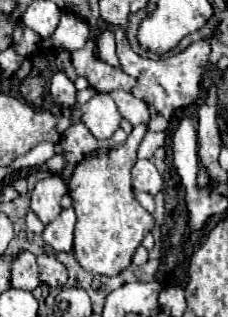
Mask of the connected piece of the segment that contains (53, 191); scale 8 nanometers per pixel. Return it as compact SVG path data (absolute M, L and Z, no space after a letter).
M50 175L36 183L32 197L30 197L30 209L38 215L38 219L48 225L60 215L60 199L66 193L66 185L60 175Z

